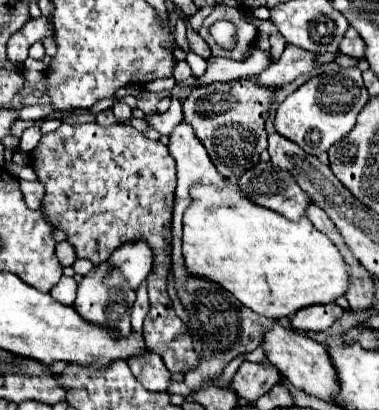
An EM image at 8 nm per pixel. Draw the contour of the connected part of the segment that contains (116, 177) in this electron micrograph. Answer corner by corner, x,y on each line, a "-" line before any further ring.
97,122
65,124
65,126
59,126
55,132
41,136
37,148
31,150
29,154
29,164
33,166
37,180
45,186
41,208
47,222
51,222
55,228
61,228
67,234
67,242
75,248
77,258
87,258
95,266
99,266
103,260
111,256
111,252
115,252
127,242
145,240
151,246
155,262
153,262
153,272
147,280
151,310
143,326
145,346
163,358
169,372
185,374
193,370
199,362
197,352
193,350
193,338
185,322
175,314
169,292
167,292
171,254
169,254
169,244
165,240
165,226
171,222
173,192
177,184
175,160
169,154
167,146
145,138
143,132
135,130
129,124
111,124
111,126
101,126

